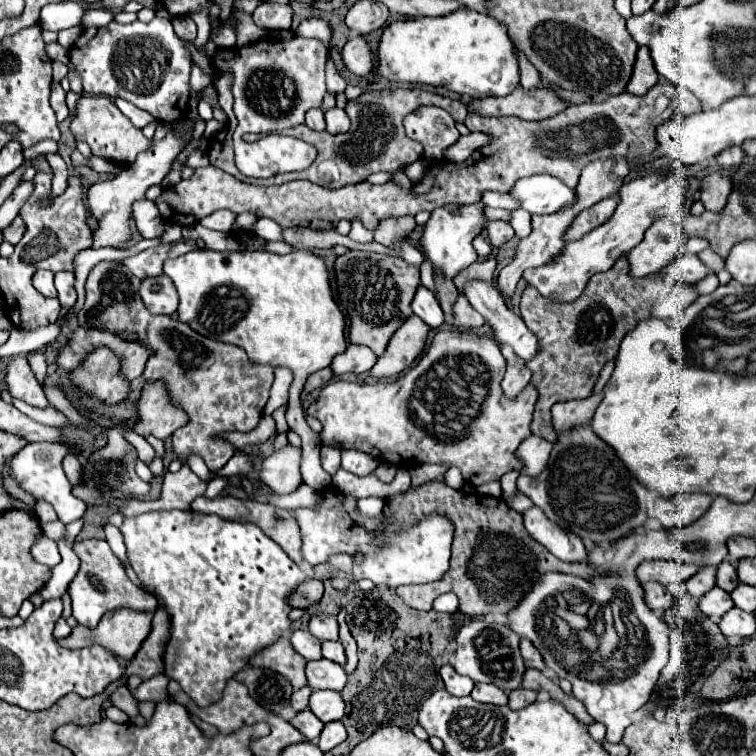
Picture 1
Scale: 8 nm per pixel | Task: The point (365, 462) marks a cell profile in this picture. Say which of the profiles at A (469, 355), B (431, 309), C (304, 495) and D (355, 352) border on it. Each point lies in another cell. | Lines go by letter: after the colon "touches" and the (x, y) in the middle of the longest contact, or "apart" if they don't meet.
A: touches (363, 452)
B: apart
C: apart
D: apart

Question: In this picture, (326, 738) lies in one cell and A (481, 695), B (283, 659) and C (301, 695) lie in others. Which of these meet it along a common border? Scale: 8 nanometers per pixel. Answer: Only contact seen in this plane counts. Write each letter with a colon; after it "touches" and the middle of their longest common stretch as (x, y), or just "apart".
A: apart
B: apart
C: apart

